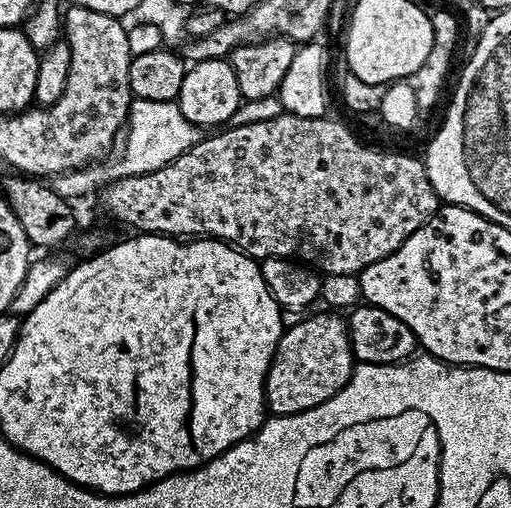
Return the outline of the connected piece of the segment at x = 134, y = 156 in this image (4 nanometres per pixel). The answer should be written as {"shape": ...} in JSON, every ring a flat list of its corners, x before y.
{"shape":[[134,98,130,104,130,116,128,125,124,130,124,142,126,138,126,147,122,150,122,158,118,158,115,162,107,161,105,164,95,164,92,166,83,166,80,170,69,170,67,174,59,174,53,179,52,185,54,190,61,198,67,200,75,200,81,194,86,194,89,190,97,191,106,185,107,182,113,182,116,178,127,178,133,174,147,174,156,168,164,168,170,162,176,160,176,156,180,156,184,152,188,152,188,148,192,148,200,140,199,127,194,126,184,116,184,112,180,112,177,101,173,102,157,102,156,100,140,100]]}

